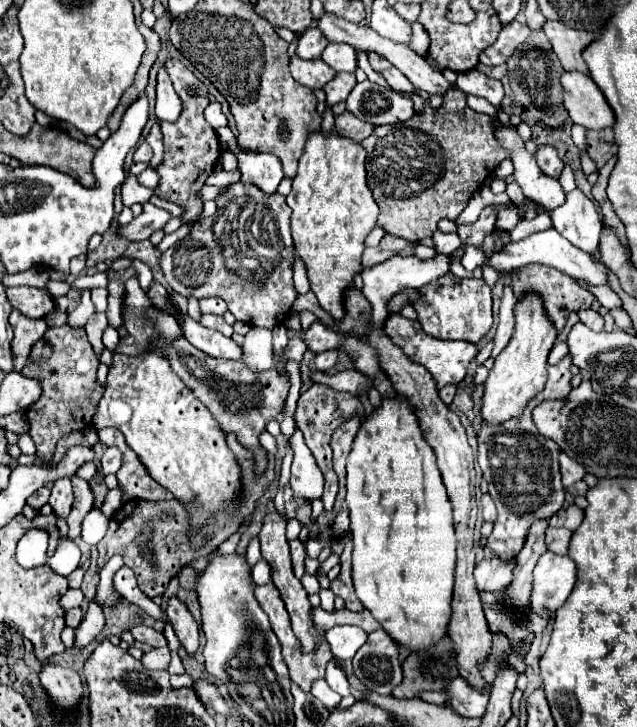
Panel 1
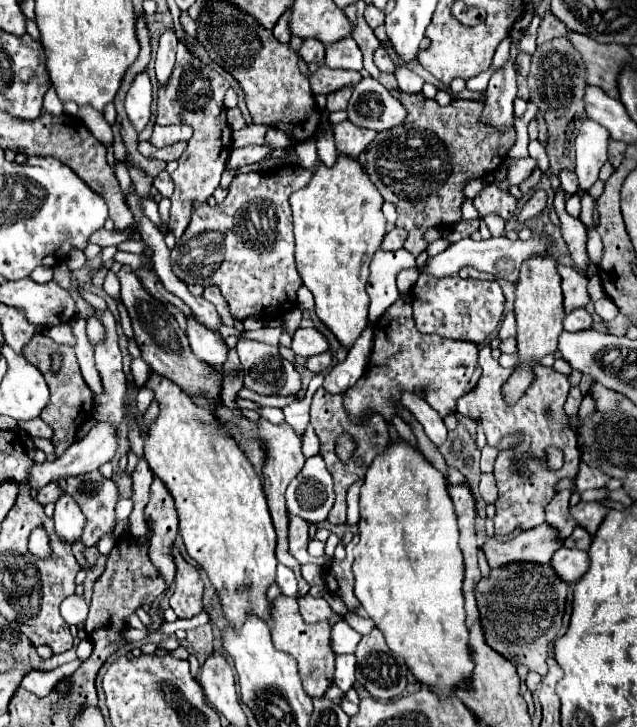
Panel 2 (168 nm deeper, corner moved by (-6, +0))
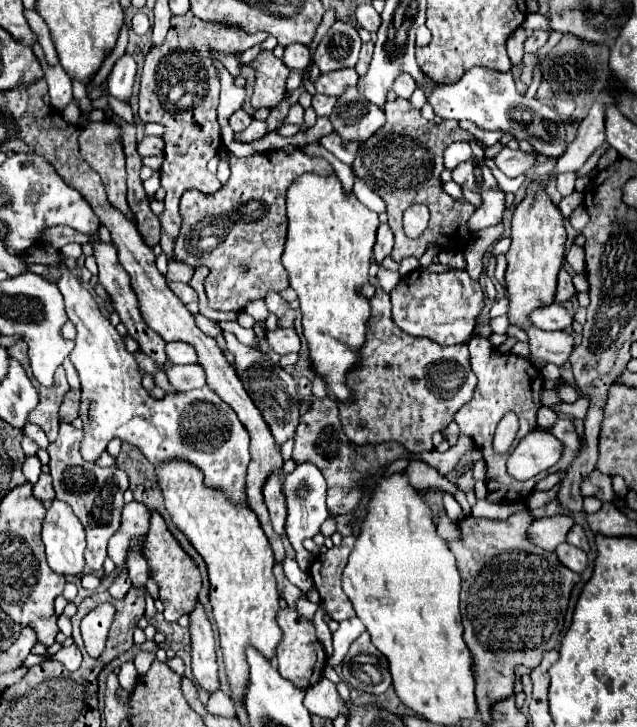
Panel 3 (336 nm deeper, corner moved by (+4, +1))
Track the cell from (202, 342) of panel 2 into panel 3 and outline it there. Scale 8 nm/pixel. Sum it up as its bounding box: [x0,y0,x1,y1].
[166,342,196,364]

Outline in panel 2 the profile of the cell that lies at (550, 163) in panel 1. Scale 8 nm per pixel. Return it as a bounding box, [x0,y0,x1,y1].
[558,169,578,193]

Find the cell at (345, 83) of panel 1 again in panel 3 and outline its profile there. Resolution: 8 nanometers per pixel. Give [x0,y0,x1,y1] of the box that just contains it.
[312,94,336,116]

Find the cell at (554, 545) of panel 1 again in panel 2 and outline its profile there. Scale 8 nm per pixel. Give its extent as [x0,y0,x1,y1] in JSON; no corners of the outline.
[564,527,590,551]

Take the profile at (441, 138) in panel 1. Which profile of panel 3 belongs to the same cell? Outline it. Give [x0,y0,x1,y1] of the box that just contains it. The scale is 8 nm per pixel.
[354,100,474,262]

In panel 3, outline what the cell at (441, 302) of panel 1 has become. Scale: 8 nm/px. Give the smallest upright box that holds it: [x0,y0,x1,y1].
[390,270,484,346]

